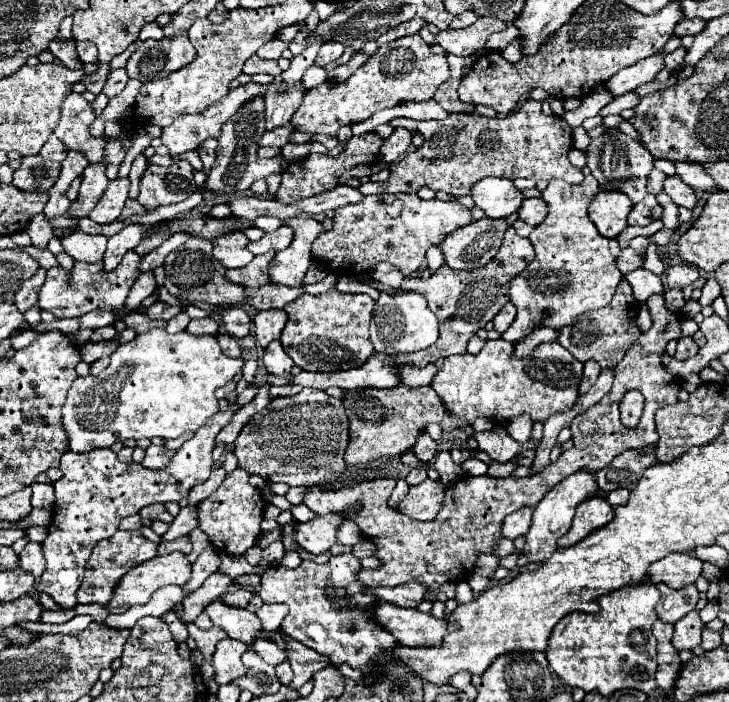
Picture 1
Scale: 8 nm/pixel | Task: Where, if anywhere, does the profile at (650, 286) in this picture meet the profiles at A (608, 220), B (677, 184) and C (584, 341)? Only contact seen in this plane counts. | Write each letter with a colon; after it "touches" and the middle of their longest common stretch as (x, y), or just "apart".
A: apart
B: apart
C: touches (631, 290)

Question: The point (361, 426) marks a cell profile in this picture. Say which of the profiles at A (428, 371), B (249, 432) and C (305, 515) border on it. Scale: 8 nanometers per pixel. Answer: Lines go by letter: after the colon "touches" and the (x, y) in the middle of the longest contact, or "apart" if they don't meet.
A: touches (415, 387)
B: touches (348, 433)
C: apart

